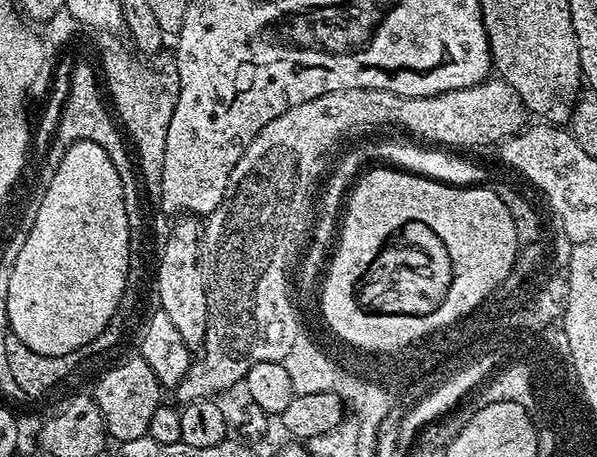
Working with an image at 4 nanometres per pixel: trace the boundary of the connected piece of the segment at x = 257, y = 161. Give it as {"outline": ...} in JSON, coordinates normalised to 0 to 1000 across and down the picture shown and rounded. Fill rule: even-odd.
{"outline":[[[819,171],[774,197],[747,197],[725,210],[675,210],[653,197],[625,193],[553,197],[553,206],[519,214],[519,223],[506,223],[506,232],[479,241],[479,249],[466,249],[459,267],[446,267],[446,276],[439,276],[439,284],[424,302],[419,319],[412,319],[405,346],[399,346],[399,354],[389,365],[385,398],[379,407],[372,442],[345,475],[345,740],[342,759],[323,786],[312,827],[305,827],[305,836],[291,853],[291,867],[302,873],[300,882],[310,886],[327,875],[367,869],[369,860],[377,858],[385,845],[404,838],[419,801],[432,792],[472,792],[486,757],[492,757],[492,740],[506,731],[503,691],[496,685],[492,630],[491,624],[489,630],[482,624],[482,602],[487,595],[491,602],[509,545],[516,540],[523,488],[529,481],[529,451],[539,396],[551,374],[553,352],[571,330],[578,311],[635,291],[630,287],[642,271],[652,271],[657,280],[678,280],[685,300],[702,302],[719,319],[784,328],[777,324],[797,324],[802,315],[836,317],[853,298],[878,287],[878,260],[886,260],[886,254],[888,247],[879,236],[874,214],[868,214],[861,188],[836,171]]]}

